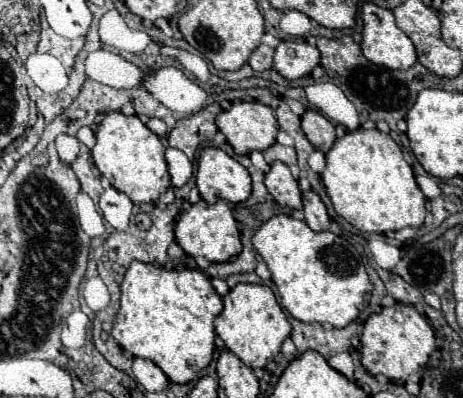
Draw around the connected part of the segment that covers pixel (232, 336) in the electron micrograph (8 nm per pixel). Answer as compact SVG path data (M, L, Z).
M237 284L223 298L223 312L215 320L215 332L225 346L243 360L249 368L265 368L281 352L283 340L291 334L291 324L285 318L273 290L263 284Z

